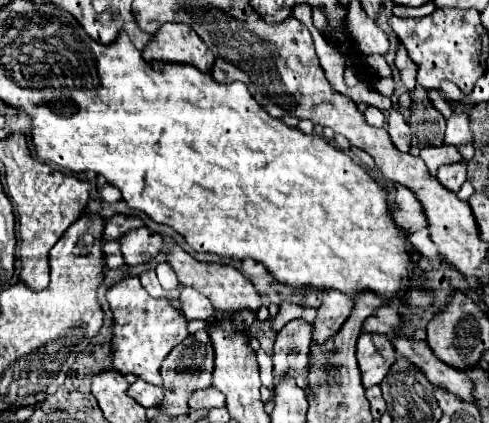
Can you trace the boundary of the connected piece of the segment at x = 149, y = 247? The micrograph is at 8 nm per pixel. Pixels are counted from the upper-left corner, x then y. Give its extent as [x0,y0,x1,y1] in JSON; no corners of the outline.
[119,228,163,264]

